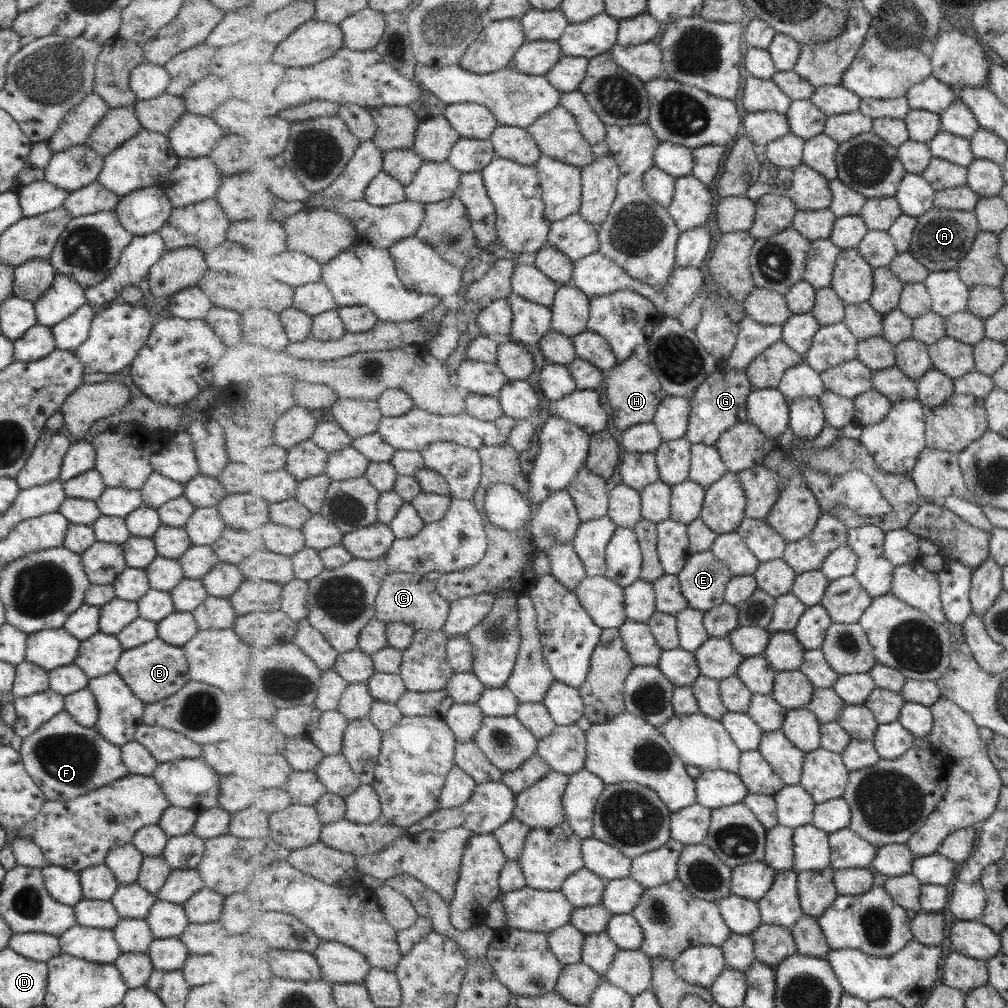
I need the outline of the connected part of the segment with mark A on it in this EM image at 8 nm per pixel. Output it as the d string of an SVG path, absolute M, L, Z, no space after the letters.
M937 209L918 217L909 252L931 273L953 270L965 261L981 229L975 212L959 209Z

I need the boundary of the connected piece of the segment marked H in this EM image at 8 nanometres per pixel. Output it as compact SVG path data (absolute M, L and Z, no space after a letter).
M635 355L620 361L608 371L604 392L610 408L613 410L614 422L617 422L617 428L621 432L625 432L629 427L639 423L653 422L658 406L668 397L658 376L655 376L654 370L648 363L641 362Z

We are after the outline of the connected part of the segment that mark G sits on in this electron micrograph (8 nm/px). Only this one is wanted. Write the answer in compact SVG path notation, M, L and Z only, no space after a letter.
M721 368L715 371L706 382L694 393L690 400L692 411L690 426L686 437L692 443L716 445L725 431L739 423L749 423L748 399L753 392L751 379L745 368L731 368L723 372Z

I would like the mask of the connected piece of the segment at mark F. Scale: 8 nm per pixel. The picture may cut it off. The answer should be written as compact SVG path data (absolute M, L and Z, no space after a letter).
M64 710L21 740L19 757L25 772L44 798L55 802L73 800L128 775L121 762L119 745L107 743L93 728L76 724Z

